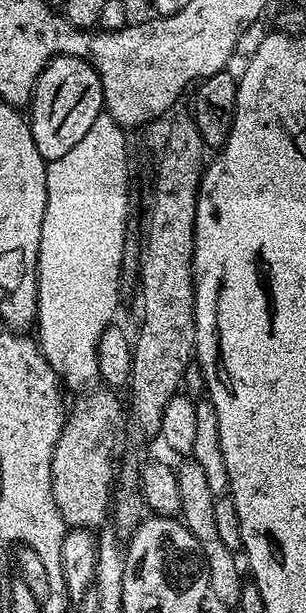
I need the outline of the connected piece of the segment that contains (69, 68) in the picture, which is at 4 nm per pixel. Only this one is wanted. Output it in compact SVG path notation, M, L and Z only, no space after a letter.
M55 56L38 78L36 89L32 91L31 108L30 127L38 154L42 154L45 162L62 158L62 154L70 154L70 150L86 138L86 130L94 126L94 118L105 111L100 75L82 58Z

